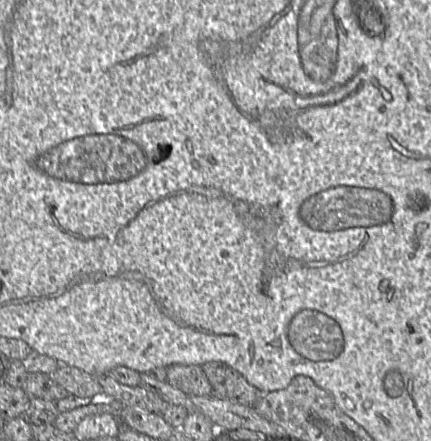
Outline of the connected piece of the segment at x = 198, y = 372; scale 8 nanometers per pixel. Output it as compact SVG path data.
M173 364L166 368L167 382L188 396L211 395L212 385L202 366Z

